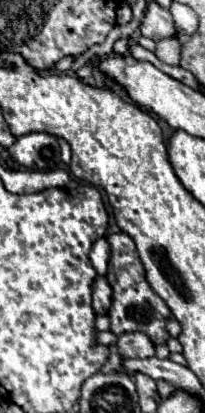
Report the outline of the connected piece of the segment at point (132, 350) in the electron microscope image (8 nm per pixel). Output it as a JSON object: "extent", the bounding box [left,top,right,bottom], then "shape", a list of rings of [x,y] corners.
{"extent":[118,331,154,359],"shape":[[[134,331],[134,333],[122,333],[118,337],[118,349],[124,357],[134,357],[134,359],[146,359],[154,355],[154,343],[146,333]]]}

